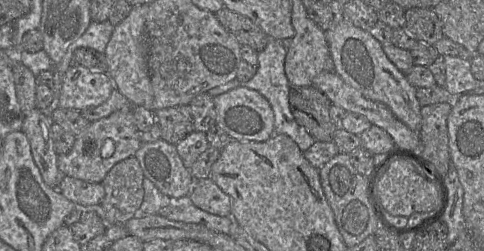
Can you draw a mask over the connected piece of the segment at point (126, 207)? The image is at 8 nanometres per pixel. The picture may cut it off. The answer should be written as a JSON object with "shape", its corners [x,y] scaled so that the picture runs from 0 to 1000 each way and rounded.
{"shape":[[[279,622],[240,649],[211,721],[217,781],[207,857],[223,896],[254,896],[289,845],[298,689]]]}

